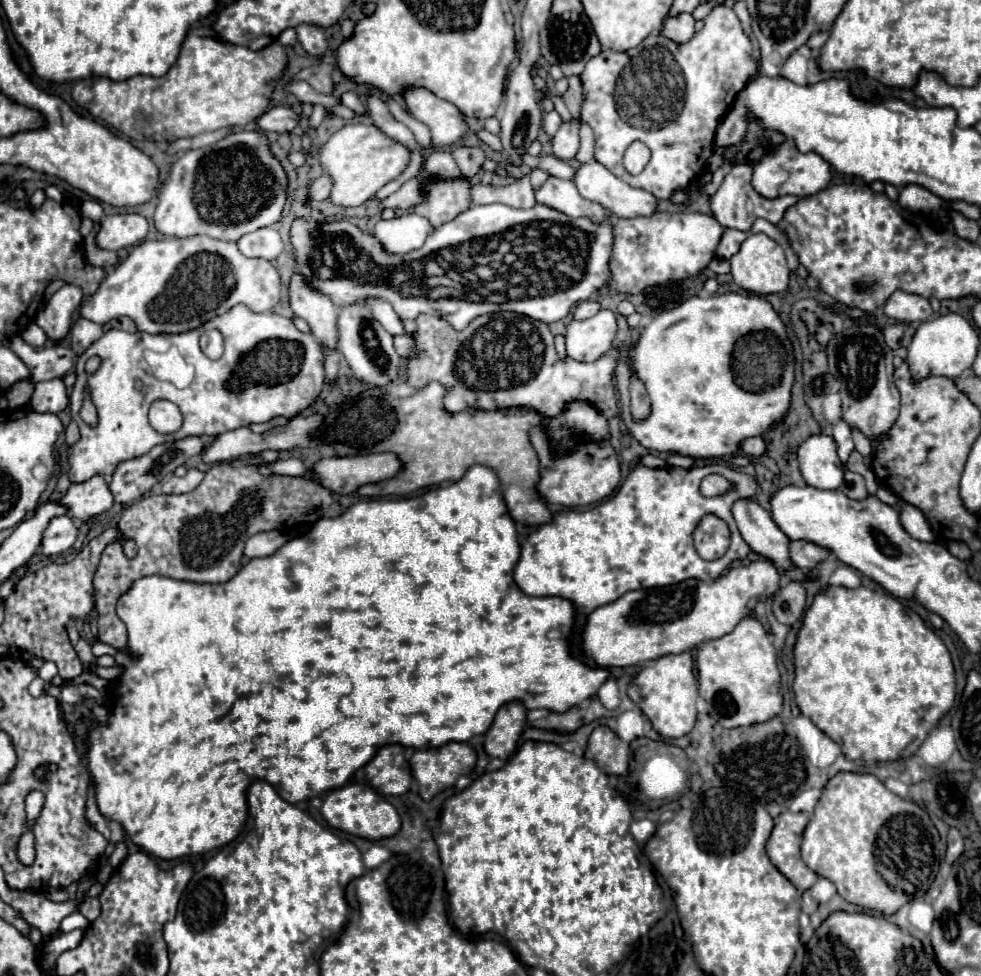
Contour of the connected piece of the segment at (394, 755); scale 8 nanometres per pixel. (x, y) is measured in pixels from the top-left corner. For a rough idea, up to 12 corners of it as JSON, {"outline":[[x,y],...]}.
{"outline":[[399,744],[383,746],[365,766],[383,796],[409,790],[411,768]]}

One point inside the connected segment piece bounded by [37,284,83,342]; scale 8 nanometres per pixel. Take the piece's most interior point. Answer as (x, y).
(56, 318)

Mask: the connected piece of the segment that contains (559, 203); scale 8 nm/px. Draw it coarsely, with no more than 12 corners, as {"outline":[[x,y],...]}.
{"outline":[[549,176],[535,200],[567,216],[605,218],[605,208],[585,200],[573,182]]}

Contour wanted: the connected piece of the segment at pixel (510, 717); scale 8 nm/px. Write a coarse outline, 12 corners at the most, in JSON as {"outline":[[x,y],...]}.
{"outline":[[509,702],[485,732],[485,752],[507,762],[525,726],[527,710]]}

